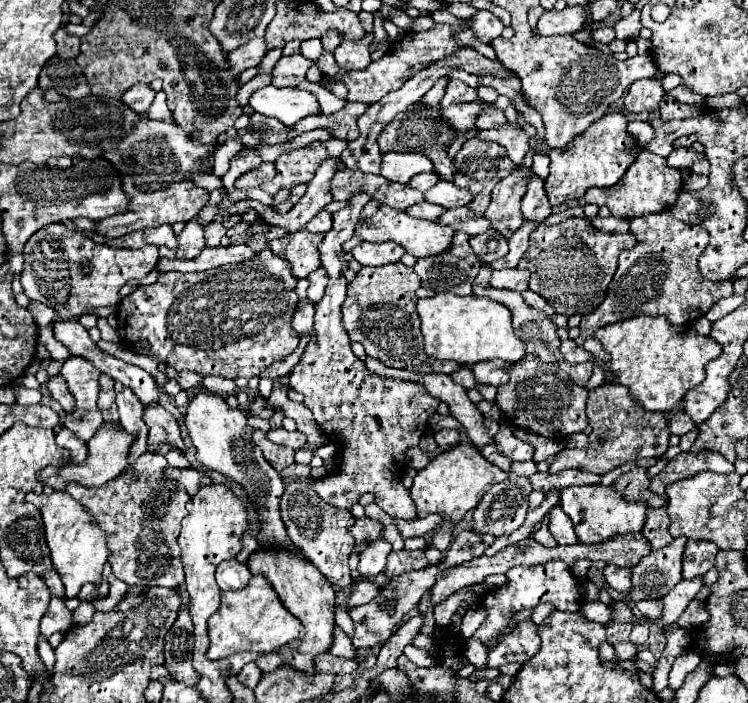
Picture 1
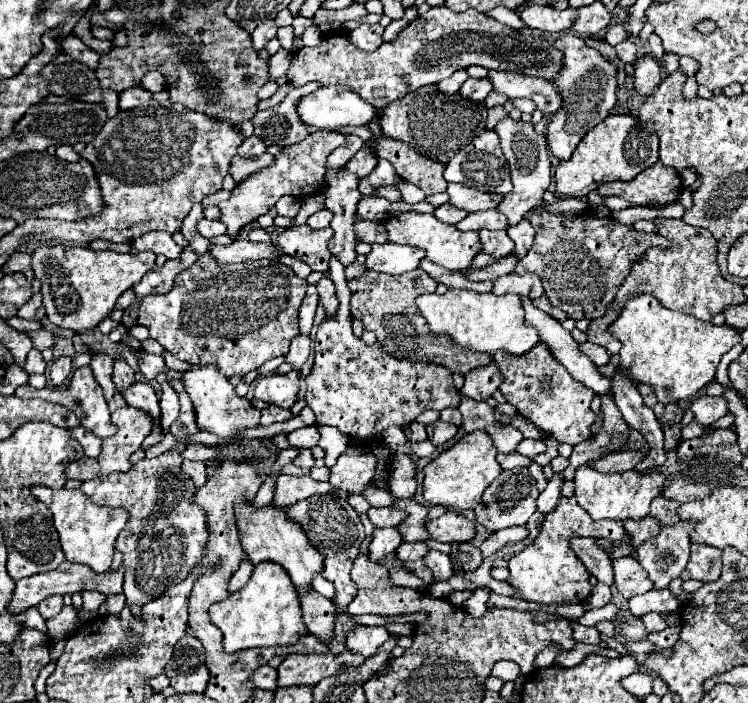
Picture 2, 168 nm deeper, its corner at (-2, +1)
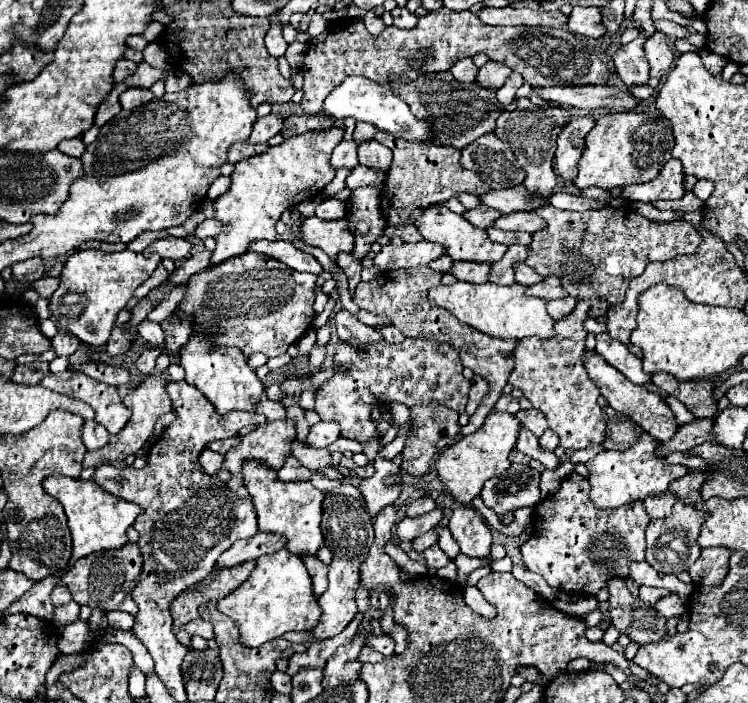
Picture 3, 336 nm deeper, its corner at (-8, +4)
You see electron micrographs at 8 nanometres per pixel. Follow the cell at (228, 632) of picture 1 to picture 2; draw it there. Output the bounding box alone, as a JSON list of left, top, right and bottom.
[209,560,307,652]

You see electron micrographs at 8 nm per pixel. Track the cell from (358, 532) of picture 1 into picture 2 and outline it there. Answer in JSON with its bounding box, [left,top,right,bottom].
[369,508,407,528]

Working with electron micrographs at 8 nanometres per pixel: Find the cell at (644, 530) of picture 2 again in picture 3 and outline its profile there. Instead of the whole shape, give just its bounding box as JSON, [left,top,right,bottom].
[643,491,675,521]

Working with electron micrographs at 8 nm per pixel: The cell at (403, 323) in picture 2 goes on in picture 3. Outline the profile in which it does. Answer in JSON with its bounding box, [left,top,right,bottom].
[353,267,517,435]

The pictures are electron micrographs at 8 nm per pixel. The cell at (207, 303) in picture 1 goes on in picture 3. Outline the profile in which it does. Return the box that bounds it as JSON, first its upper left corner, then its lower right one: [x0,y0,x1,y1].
[173,253,315,359]

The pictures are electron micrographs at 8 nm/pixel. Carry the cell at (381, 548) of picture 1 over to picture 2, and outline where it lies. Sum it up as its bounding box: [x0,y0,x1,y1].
[369,528,403,562]

